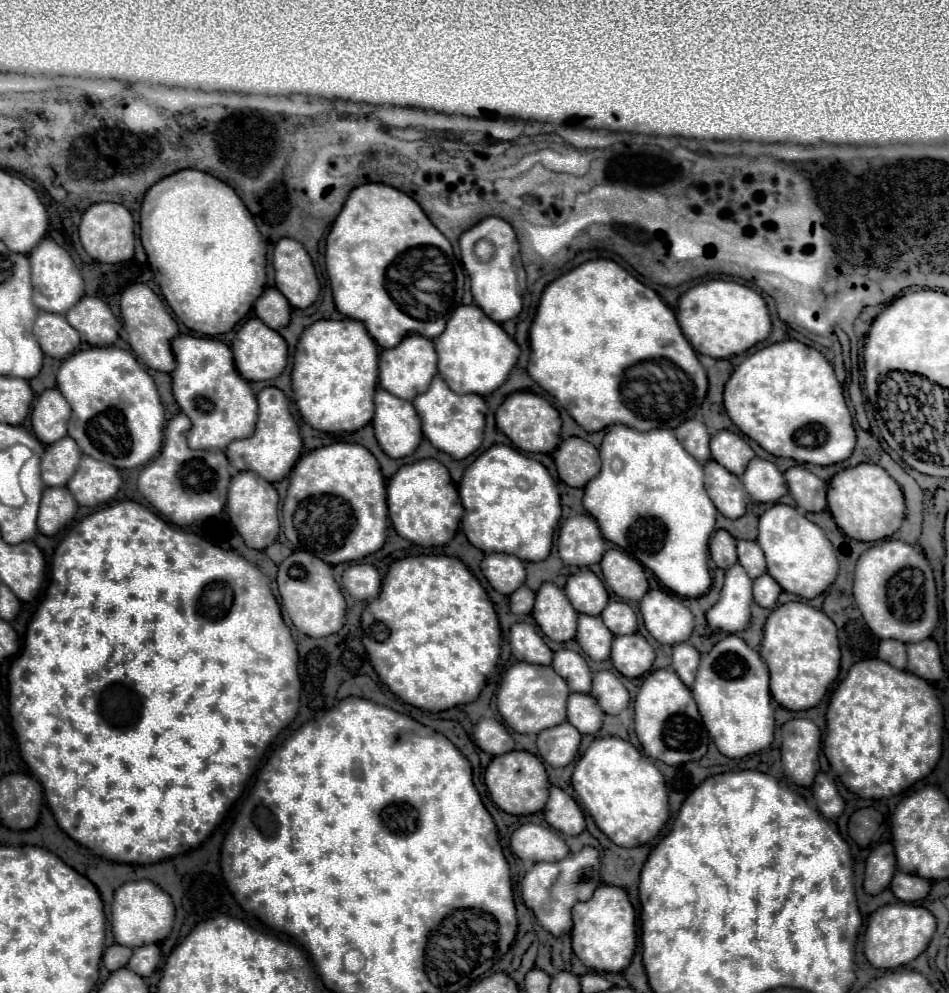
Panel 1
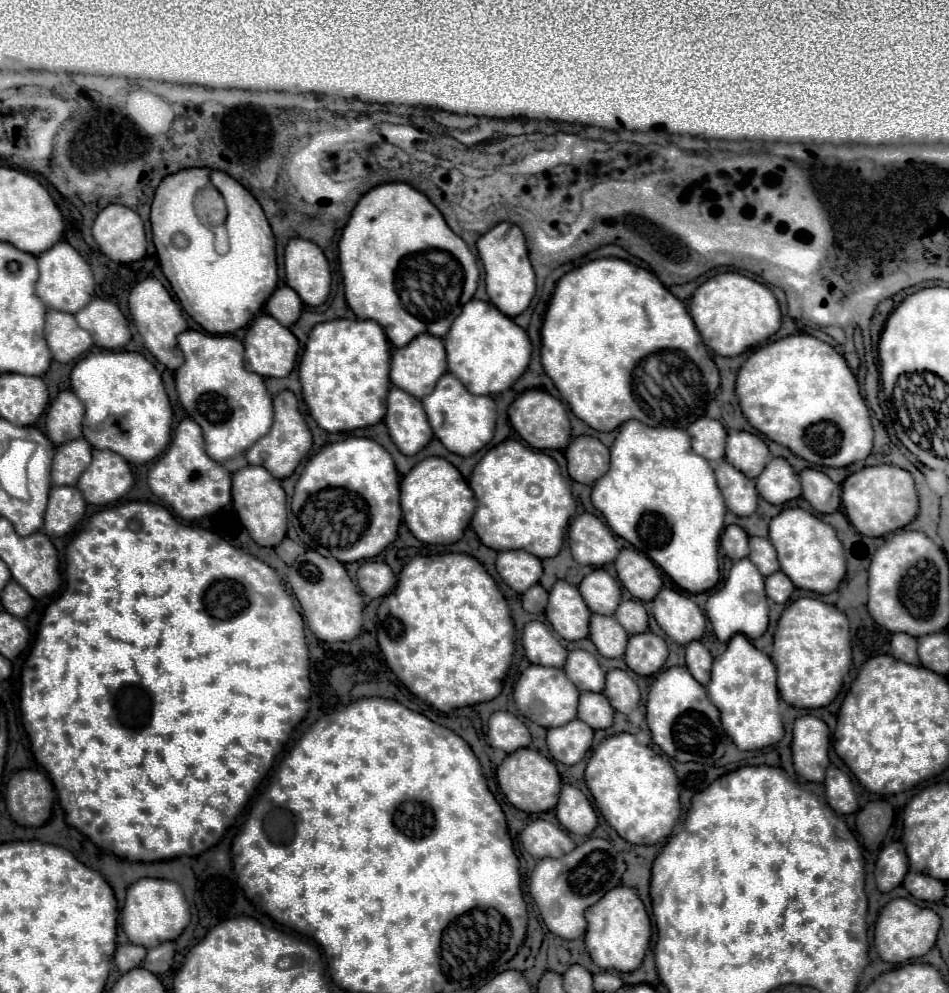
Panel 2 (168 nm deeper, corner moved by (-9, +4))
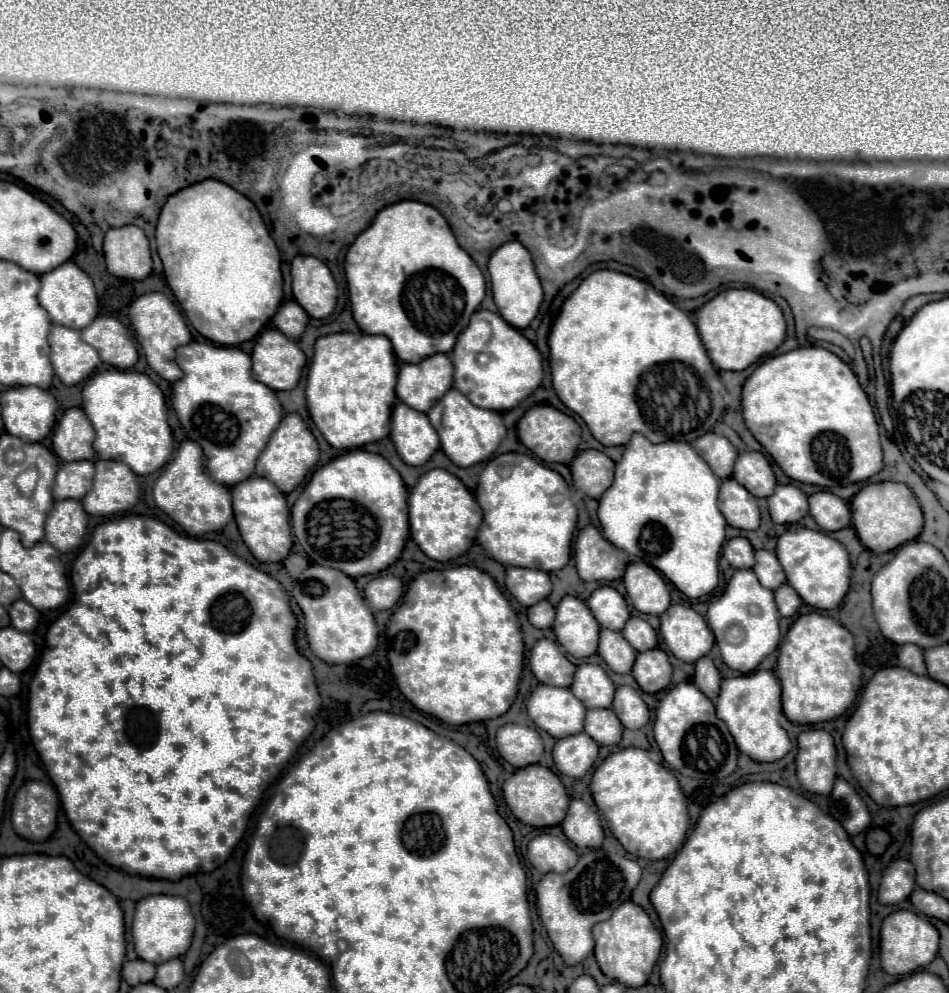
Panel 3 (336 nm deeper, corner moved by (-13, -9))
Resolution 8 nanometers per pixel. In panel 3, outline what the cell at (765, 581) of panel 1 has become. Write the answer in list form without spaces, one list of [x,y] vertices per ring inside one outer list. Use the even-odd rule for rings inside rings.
[[[785,583],[775,591],[775,603],[783,617],[793,617],[801,605],[801,597],[797,595],[797,591],[793,591],[791,585]]]

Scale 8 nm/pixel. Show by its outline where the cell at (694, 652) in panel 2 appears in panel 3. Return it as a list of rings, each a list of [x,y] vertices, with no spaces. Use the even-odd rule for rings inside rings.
[[[701,657],[695,663],[695,677],[693,677],[695,685],[711,699],[715,701],[719,695],[719,685],[721,685],[721,675],[715,667],[715,663],[711,661],[711,657]]]

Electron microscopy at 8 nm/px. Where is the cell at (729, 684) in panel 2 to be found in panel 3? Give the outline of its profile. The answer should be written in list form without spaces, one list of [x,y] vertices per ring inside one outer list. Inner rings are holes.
[[[757,669],[751,675],[723,679],[717,699],[717,717],[727,725],[741,753],[755,761],[777,761],[791,751],[791,739],[779,725],[781,715],[781,683],[773,671]]]

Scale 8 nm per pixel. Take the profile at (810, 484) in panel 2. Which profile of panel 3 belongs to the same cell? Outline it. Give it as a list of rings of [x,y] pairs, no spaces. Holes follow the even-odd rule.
[[[829,491],[813,493],[809,497],[809,507],[811,507],[811,515],[813,515],[815,523],[823,531],[839,531],[843,527],[849,527],[849,523],[851,523],[849,505],[841,497],[833,495]]]

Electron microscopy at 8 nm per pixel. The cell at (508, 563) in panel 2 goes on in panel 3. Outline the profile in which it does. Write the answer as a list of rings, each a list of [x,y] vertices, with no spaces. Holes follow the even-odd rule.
[[[507,567],[505,585],[509,593],[525,607],[547,599],[551,593],[549,573],[539,569],[523,569],[523,567]]]

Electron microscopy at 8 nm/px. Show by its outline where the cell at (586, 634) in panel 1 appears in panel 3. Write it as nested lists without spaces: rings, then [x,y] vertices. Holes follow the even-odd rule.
[[[603,629],[601,639],[599,639],[599,655],[609,665],[611,671],[631,673],[637,651],[633,647],[629,647],[627,639],[621,633]]]

